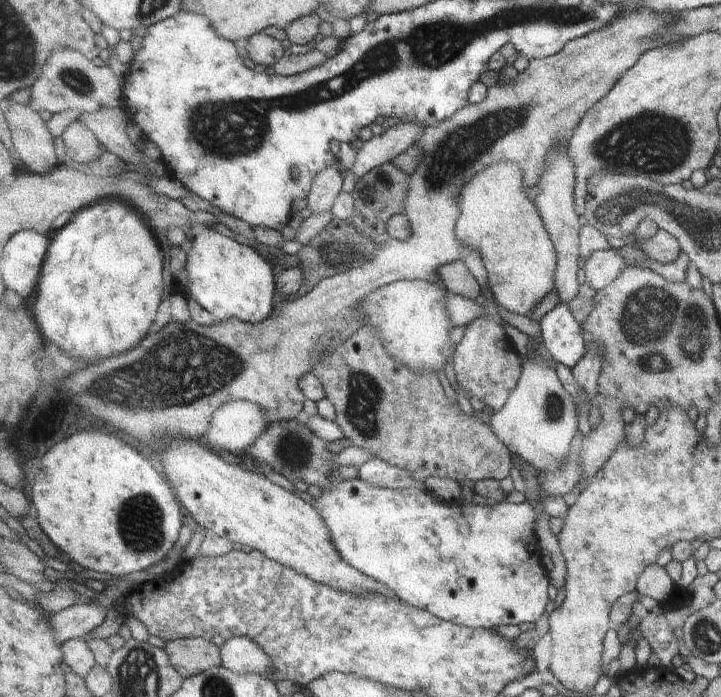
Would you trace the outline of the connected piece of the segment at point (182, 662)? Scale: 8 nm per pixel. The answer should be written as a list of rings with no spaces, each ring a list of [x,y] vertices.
[[[203,637],[175,639],[166,643],[164,649],[184,679],[222,665],[222,647]]]

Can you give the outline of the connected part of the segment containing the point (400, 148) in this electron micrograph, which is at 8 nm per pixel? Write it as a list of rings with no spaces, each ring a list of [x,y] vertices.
[[[402,122],[388,127],[382,135],[374,135],[369,141],[363,142],[351,172],[361,178],[370,170],[393,161],[395,157],[417,144],[424,135],[424,130],[422,124]]]

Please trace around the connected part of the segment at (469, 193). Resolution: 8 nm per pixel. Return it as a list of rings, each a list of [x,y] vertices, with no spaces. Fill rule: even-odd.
[[[500,162],[475,175],[461,192],[458,222],[457,238],[466,251],[477,250],[480,254],[495,302],[518,315],[538,316],[536,306],[555,291],[558,254],[536,202],[525,192],[524,170],[516,162]]]

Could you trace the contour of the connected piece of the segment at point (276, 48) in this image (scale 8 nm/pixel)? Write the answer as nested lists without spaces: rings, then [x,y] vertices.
[[[263,31],[248,39],[245,49],[255,64],[263,64],[265,67],[274,67],[288,53],[280,40],[265,34]]]

